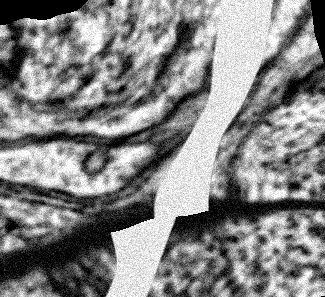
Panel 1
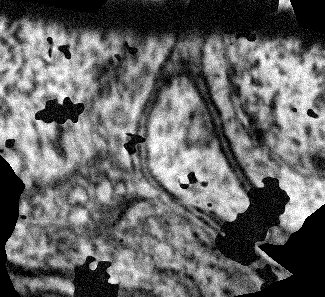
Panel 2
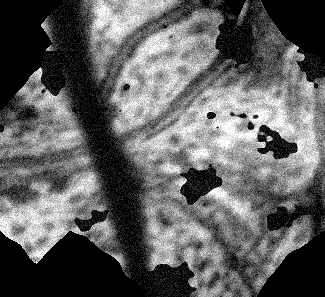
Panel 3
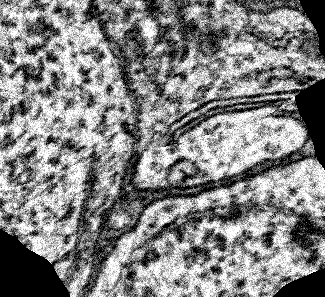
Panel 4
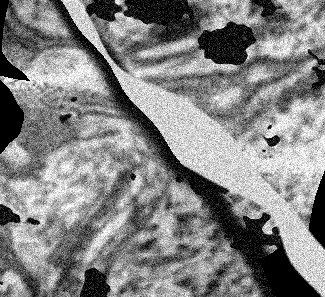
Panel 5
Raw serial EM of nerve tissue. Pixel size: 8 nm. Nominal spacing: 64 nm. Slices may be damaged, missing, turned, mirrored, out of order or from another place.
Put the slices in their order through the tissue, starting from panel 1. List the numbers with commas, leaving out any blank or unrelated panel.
1, 4, 2, 3, 5

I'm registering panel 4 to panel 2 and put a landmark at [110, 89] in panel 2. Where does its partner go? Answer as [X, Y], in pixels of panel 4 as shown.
[143, 129]

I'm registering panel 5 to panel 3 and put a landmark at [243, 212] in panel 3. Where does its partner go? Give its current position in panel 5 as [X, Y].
[79, 279]

